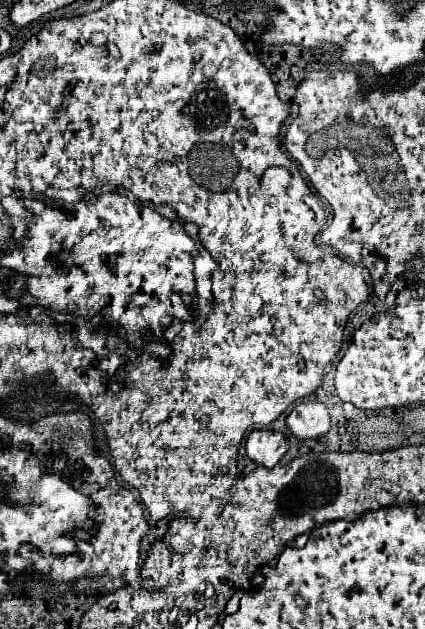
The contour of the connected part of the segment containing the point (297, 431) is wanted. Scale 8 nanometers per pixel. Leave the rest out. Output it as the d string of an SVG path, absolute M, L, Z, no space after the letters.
M301 402L285 422L297 438L319 438L329 430L329 412L323 402Z

